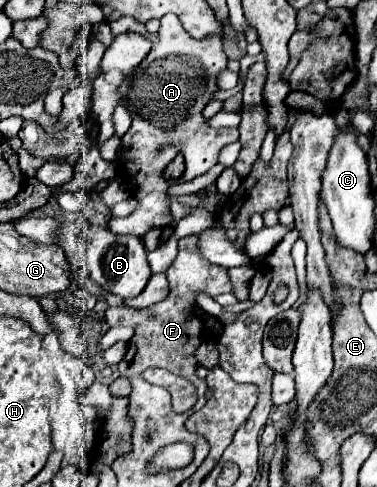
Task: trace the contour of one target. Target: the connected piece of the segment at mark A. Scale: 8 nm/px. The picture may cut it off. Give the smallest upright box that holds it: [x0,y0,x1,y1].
[107,20,239,236]

